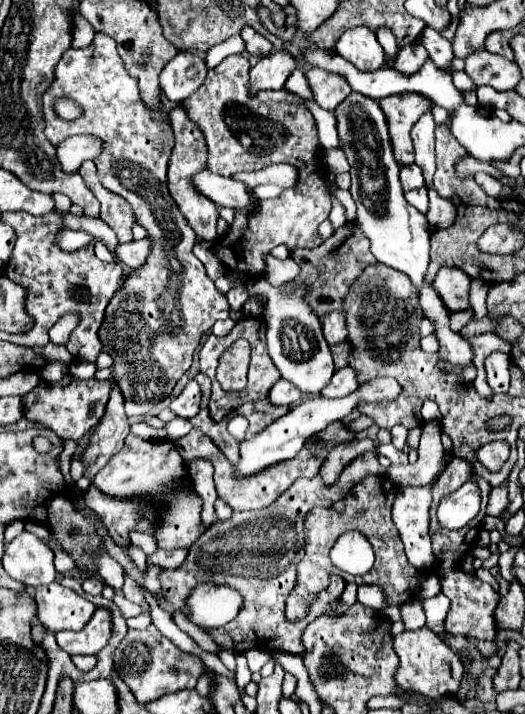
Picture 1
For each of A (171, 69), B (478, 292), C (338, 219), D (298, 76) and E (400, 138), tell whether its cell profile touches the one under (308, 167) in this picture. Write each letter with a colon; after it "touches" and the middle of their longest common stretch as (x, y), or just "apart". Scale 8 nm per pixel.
A: touches (197, 88)
B: apart
C: touches (330, 209)
D: touches (295, 94)
E: apart

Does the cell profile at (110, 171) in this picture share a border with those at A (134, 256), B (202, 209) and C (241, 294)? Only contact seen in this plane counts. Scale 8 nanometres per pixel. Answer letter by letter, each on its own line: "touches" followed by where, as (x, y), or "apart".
A: touches (148, 255)
B: touches (167, 182)
C: touches (228, 302)

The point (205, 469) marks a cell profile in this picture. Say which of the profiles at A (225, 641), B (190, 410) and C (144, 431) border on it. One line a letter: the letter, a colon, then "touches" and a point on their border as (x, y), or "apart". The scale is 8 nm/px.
A: touches (210, 524)
B: apart
C: apart

